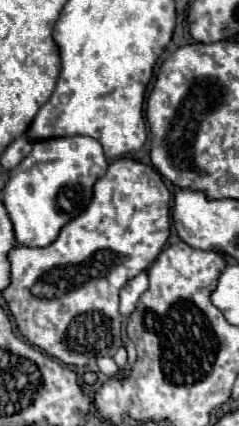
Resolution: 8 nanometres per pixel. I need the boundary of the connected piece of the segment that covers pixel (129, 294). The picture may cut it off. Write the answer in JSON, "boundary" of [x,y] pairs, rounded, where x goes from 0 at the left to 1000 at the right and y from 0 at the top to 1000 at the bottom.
{"boundary":[[[590,638],[582,648],[565,648],[556,657],[540,657],[515,671],[515,681],[506,681],[506,714],[498,714],[506,737],[523,737],[523,742],[556,737],[556,723],[565,723],[582,695],[607,685],[607,676],[623,676],[623,653],[615,653],[607,638]]]}

